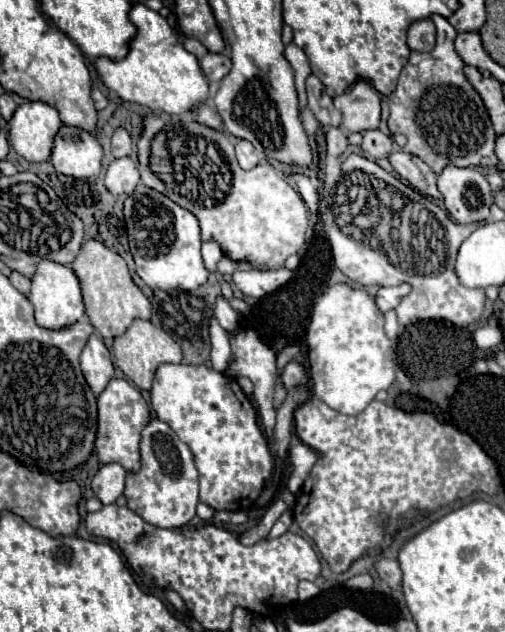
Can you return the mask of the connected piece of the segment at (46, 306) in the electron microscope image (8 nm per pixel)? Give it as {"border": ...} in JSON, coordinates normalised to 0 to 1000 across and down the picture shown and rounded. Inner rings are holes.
{"border":[[[81,411],[77,424],[61,443],[61,465],[57,465],[57,478],[69,487],[69,509],[81,519],[97,519],[97,522],[125,522],[141,513],[149,513],[152,506],[160,506],[168,500],[164,491],[164,475],[160,475],[160,456],[156,456],[156,443],[152,437],[141,430],[137,421],[125,418],[109,418],[101,411]]]}

